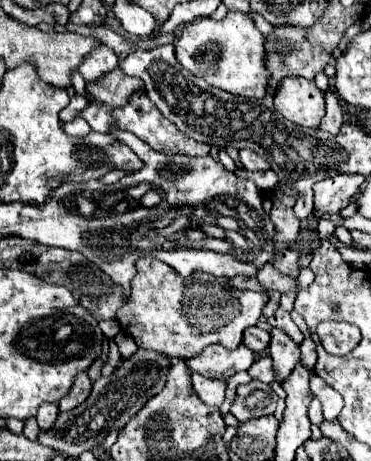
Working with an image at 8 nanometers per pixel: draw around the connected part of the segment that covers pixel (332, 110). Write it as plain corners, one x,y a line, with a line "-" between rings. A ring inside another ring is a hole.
332,89
324,91
324,99
326,99
326,115
322,117
320,129
336,135
340,131
340,125
342,125
342,107
340,107
338,97

